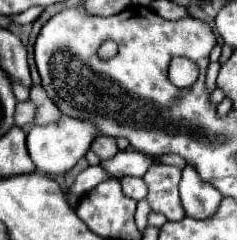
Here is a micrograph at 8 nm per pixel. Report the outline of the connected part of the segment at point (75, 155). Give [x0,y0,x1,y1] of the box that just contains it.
[26,115,102,175]

